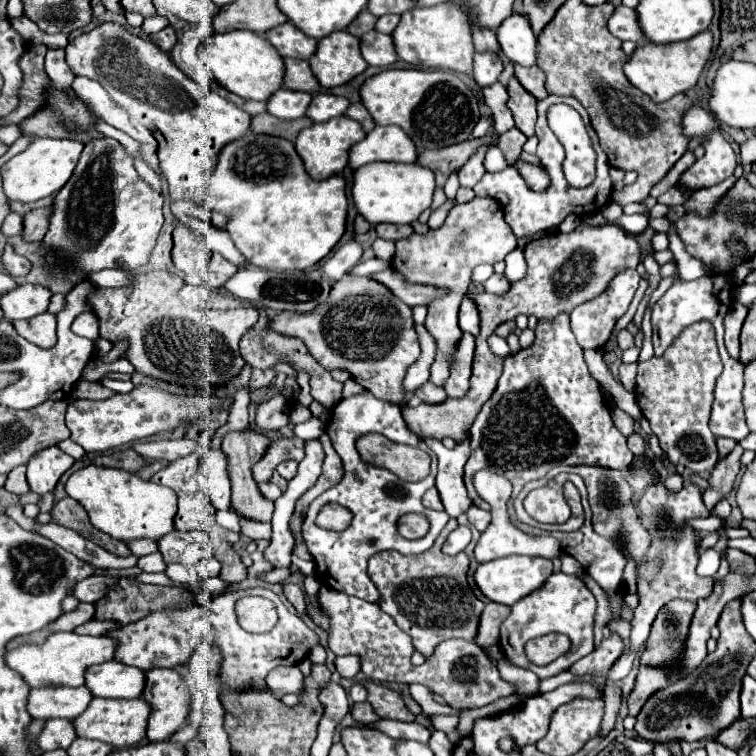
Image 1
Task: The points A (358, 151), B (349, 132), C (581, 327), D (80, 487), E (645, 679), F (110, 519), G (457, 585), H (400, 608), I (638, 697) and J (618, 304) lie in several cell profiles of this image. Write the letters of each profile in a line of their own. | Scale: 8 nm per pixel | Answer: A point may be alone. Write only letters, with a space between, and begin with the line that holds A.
A
B
C J
D F
E I
G H

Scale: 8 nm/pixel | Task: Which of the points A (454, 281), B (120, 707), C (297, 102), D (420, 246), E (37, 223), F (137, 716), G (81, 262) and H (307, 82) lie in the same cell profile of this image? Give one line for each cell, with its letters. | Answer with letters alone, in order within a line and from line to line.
A D
B F
C
E
G
H

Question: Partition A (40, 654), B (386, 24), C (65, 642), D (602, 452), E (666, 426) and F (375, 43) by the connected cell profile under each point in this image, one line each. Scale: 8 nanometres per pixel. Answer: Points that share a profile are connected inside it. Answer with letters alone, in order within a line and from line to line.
A C
B
D
E
F

